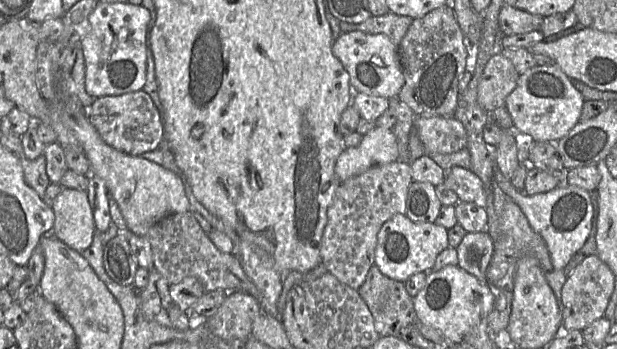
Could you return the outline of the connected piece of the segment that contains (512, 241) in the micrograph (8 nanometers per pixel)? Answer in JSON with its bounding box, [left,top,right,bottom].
[487,181,566,332]

